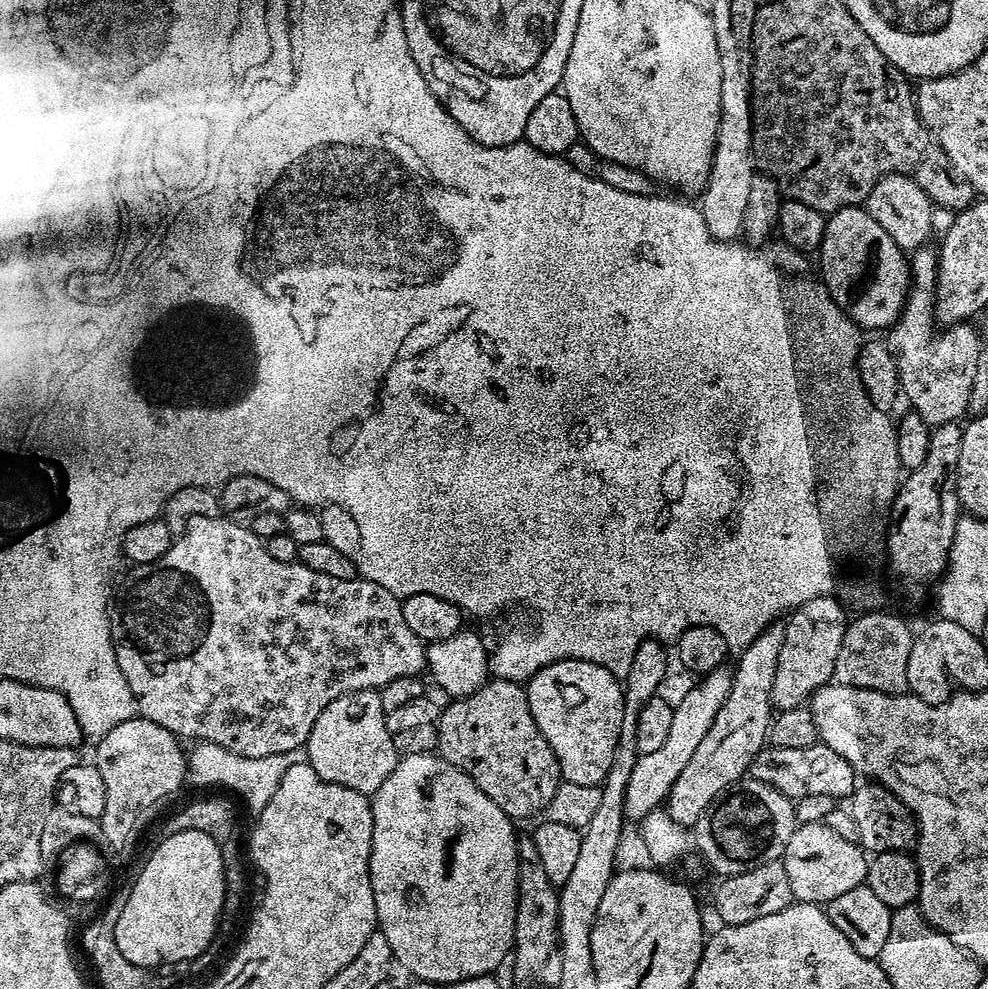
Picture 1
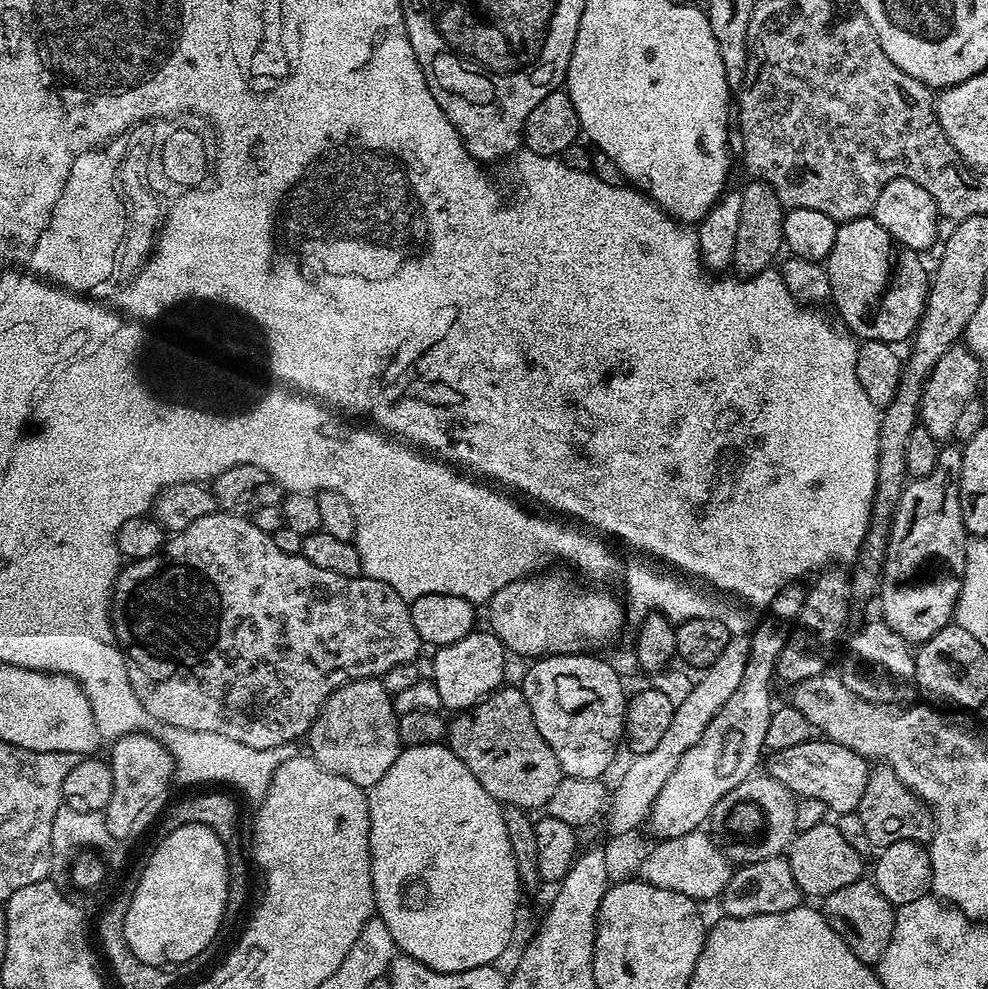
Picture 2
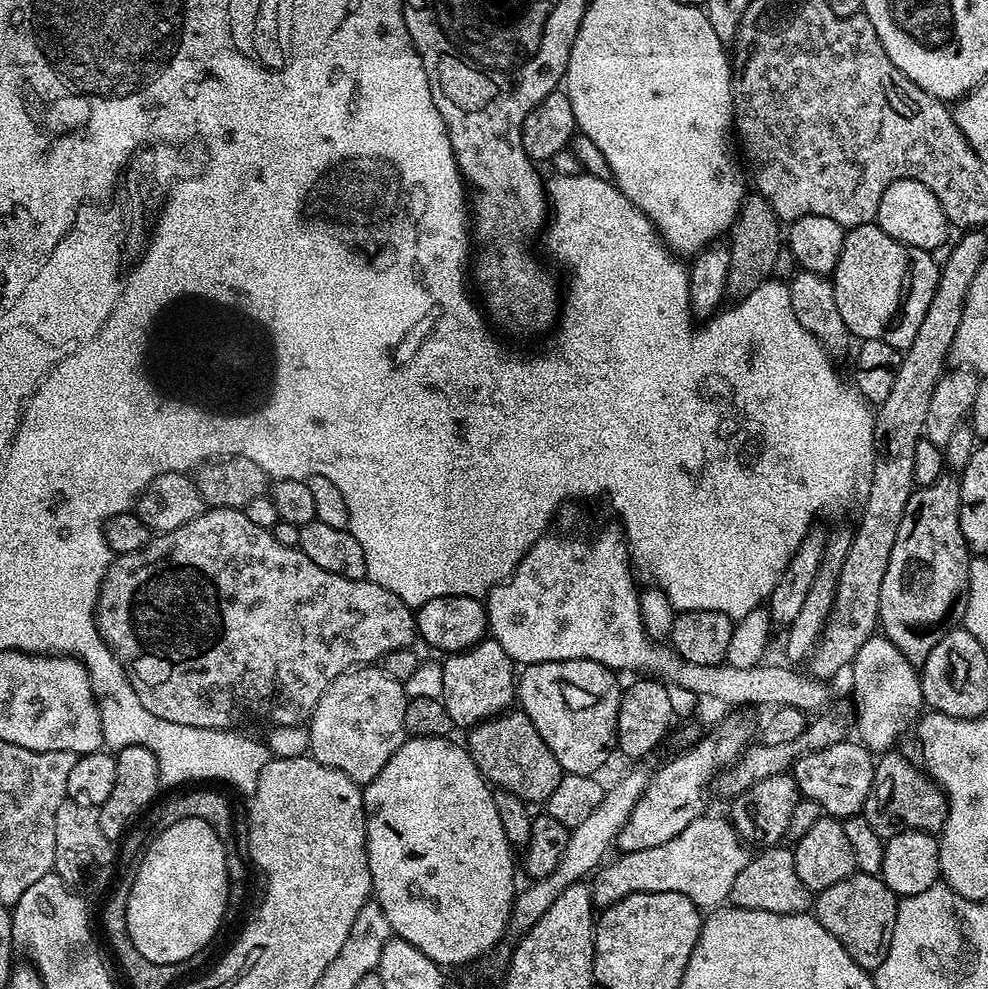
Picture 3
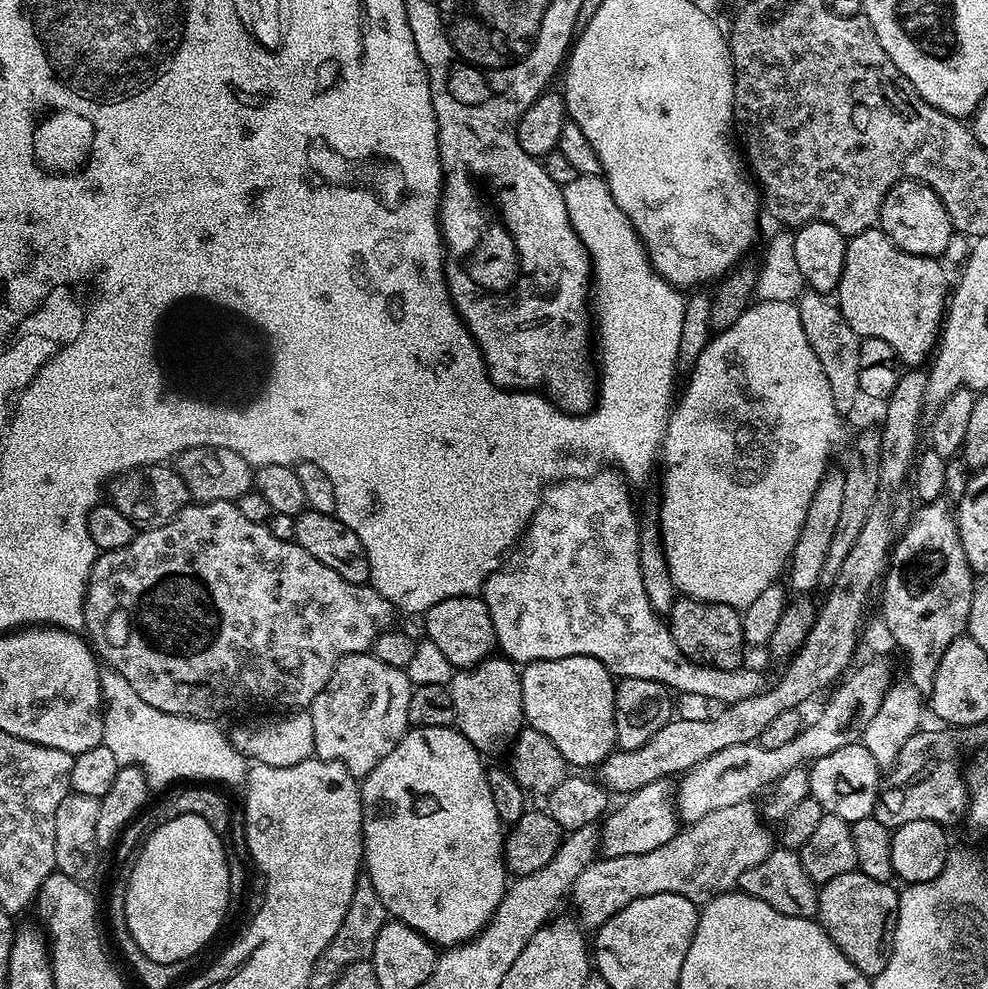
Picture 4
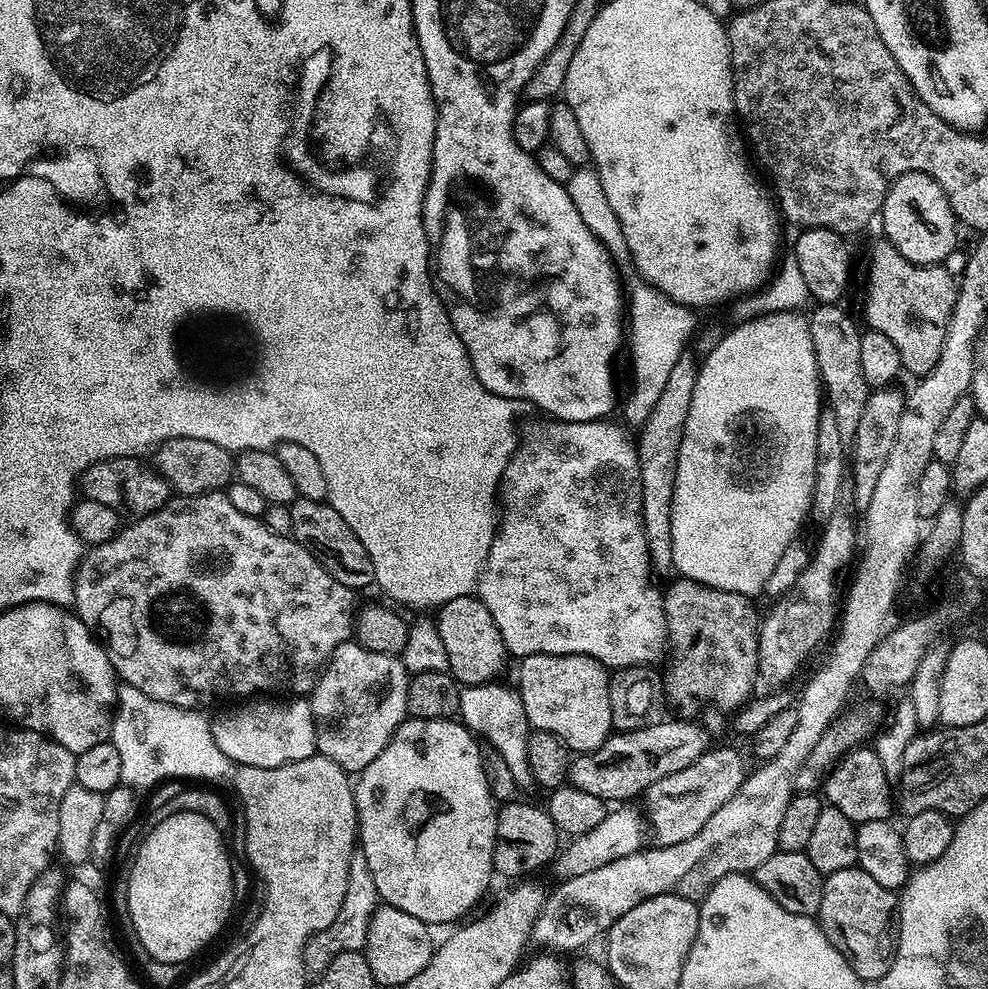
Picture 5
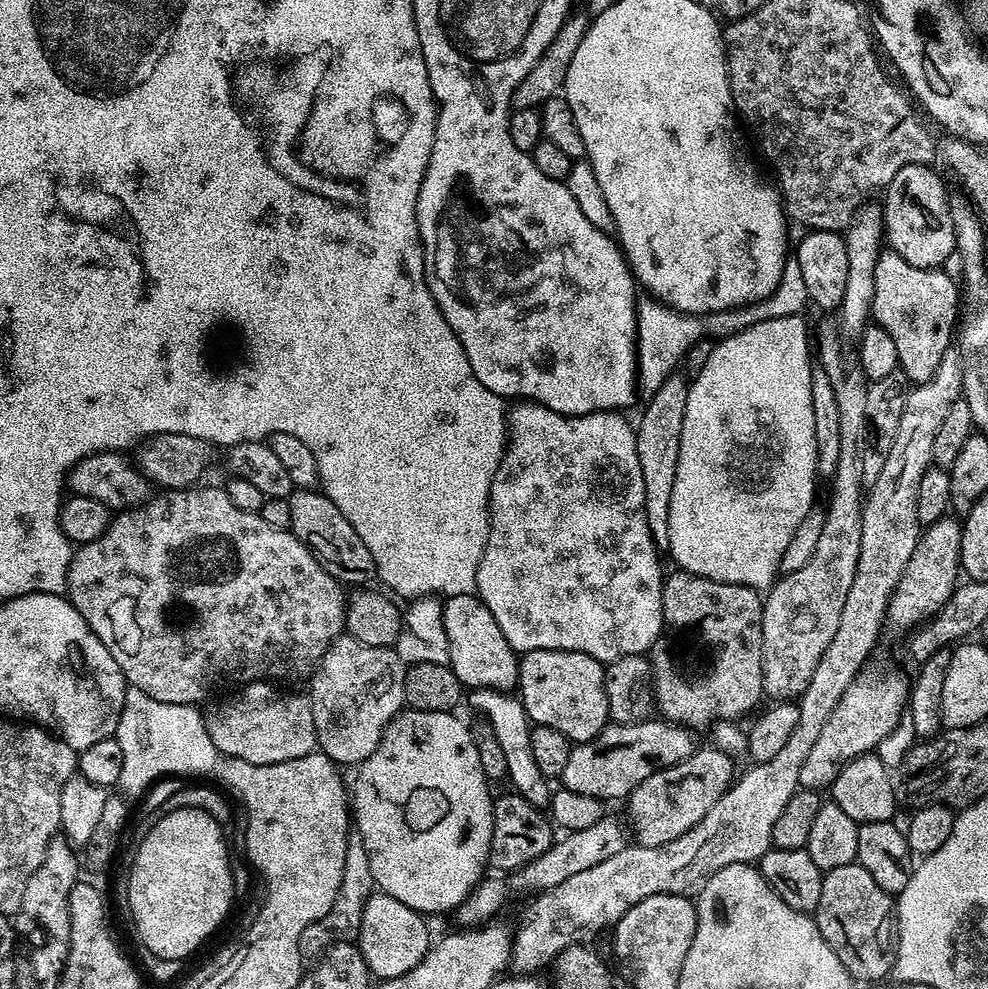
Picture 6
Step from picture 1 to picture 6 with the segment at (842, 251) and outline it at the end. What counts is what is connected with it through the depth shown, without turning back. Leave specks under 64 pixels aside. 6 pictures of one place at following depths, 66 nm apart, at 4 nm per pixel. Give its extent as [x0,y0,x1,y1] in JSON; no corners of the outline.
[871,250,960,385]

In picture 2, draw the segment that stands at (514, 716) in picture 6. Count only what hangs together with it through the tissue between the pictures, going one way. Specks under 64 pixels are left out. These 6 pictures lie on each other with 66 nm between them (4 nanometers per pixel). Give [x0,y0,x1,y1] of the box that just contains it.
[430,628,508,713]

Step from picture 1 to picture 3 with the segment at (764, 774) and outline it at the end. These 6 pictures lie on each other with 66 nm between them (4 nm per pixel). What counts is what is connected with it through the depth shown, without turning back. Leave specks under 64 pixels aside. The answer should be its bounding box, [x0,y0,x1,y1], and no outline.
[794,739,876,818]

